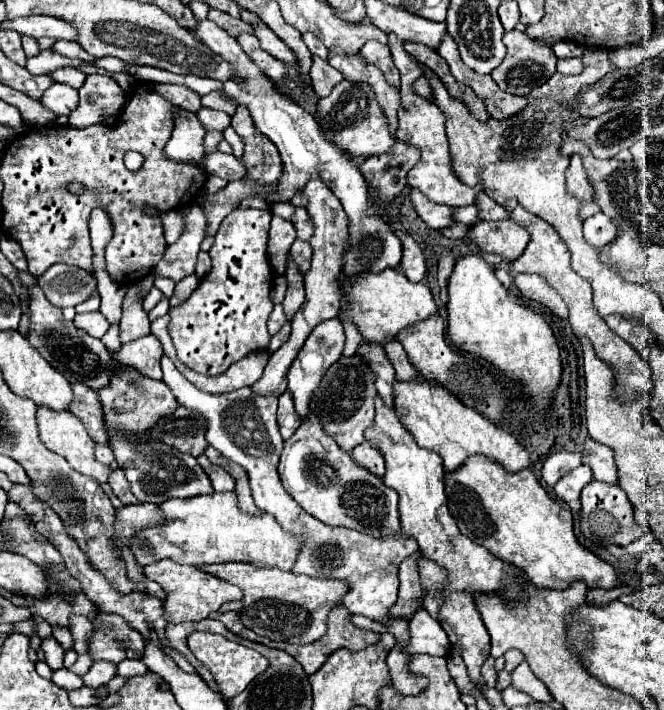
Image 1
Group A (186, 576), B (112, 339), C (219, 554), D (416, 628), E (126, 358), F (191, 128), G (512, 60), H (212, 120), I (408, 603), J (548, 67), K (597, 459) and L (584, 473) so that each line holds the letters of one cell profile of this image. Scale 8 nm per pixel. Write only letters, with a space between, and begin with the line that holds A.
A
B
C
D
E
F
G J
H
I
K
L

